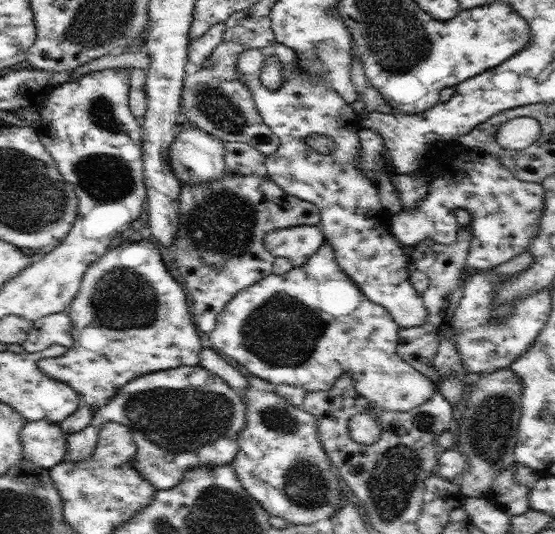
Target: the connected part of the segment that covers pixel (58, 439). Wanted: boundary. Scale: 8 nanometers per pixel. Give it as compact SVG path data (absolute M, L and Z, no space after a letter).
M48 419L26 421L20 437L23 457L39 467L51 469L66 456L67 435L60 430L59 423Z

